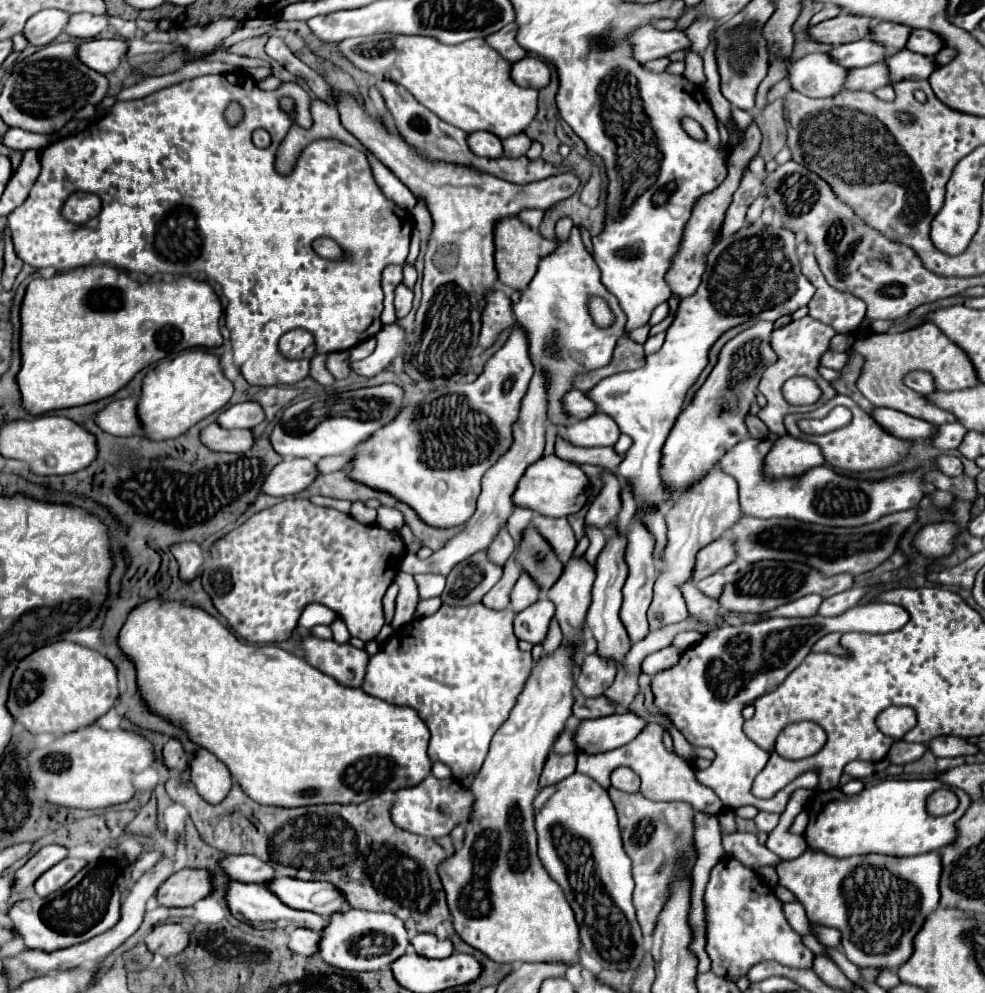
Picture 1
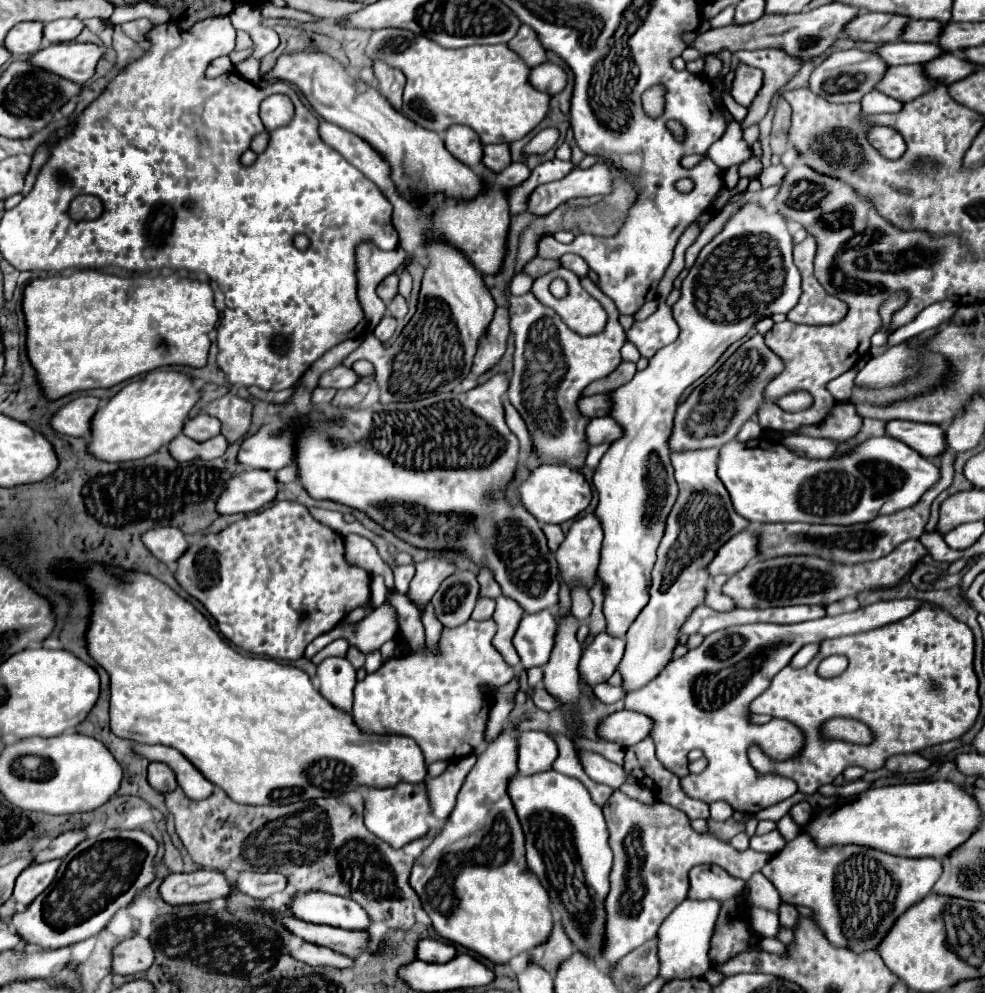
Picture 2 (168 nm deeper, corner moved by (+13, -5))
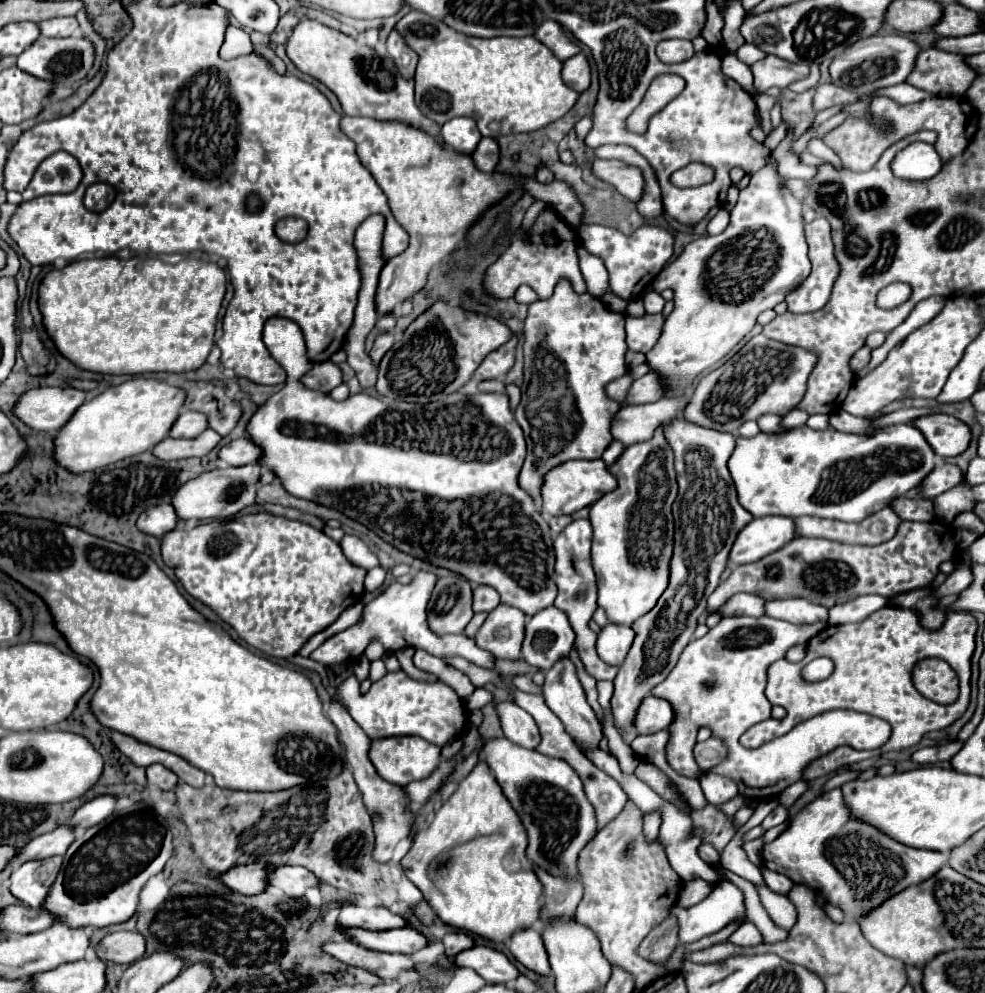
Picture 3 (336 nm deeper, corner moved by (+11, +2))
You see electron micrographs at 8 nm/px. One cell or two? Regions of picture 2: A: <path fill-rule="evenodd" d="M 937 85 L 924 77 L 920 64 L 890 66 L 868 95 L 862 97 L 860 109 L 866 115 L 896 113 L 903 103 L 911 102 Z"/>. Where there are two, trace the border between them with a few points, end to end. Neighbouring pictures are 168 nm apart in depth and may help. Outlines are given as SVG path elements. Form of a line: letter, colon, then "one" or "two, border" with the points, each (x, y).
A: two, border (873, 89), (882, 91), (903, 102)

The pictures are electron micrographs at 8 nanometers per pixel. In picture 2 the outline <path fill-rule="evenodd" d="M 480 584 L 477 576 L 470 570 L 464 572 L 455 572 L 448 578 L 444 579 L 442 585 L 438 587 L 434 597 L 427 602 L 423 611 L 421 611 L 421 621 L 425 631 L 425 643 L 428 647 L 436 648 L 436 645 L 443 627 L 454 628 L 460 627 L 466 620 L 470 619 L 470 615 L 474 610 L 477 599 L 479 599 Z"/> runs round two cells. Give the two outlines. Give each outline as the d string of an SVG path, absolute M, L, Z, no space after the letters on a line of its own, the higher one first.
M464 570L451 574L431 598L436 619L443 627L460 627L471 618L479 594L480 584L474 572Z
M431 601L424 605L423 611L421 611L421 621L425 631L425 643L428 647L436 648L443 626L436 619Z

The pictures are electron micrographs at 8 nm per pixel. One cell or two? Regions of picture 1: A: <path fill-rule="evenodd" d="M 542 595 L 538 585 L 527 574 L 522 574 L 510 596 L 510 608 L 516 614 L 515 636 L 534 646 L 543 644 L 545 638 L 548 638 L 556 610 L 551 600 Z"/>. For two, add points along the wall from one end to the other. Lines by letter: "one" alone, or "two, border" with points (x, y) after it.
A: two, border (542, 596), (529, 605), (516, 614)

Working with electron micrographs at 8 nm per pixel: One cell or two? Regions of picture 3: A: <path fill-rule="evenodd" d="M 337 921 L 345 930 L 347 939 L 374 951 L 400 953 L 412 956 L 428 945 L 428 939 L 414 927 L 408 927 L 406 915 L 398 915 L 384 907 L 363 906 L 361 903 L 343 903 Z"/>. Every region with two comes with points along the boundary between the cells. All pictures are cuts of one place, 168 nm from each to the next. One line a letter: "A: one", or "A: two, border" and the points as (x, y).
A: two, border (407, 926), (388, 930), (367, 930), (365, 928), (348, 927), (345, 930)

